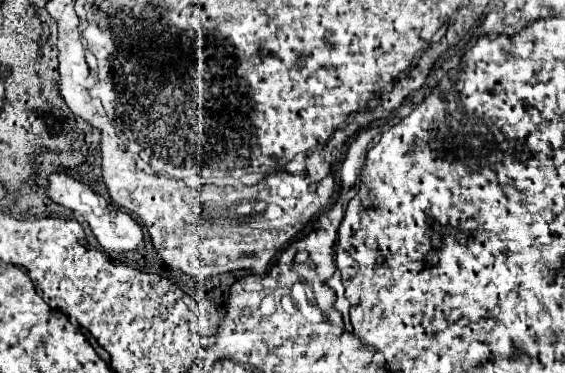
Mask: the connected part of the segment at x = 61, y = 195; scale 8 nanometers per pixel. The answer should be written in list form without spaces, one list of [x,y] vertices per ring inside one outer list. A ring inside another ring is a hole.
[[[53,173],[49,177],[47,193],[55,203],[59,203],[59,205],[71,209],[73,213],[79,213],[81,217],[85,217],[85,221],[89,223],[91,231],[95,233],[99,245],[105,251],[137,251],[139,245],[143,243],[143,227],[129,213],[113,207],[107,199],[103,199],[101,195],[91,191],[87,185],[75,181],[73,177],[69,177],[65,173]]]

